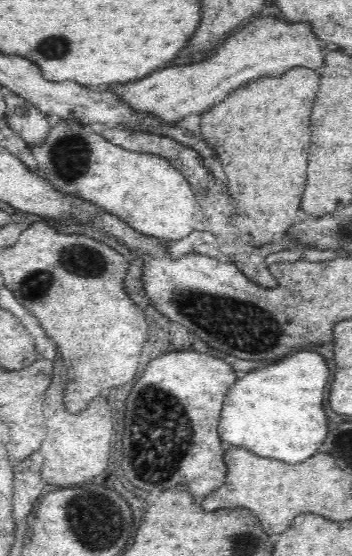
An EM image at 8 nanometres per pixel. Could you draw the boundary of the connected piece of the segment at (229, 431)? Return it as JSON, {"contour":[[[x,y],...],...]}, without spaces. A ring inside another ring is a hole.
{"contour":[[[301,351],[265,369],[251,371],[227,391],[219,421],[221,441],[285,463],[301,463],[313,457],[329,431],[323,407],[327,379],[327,363],[313,351]]]}

